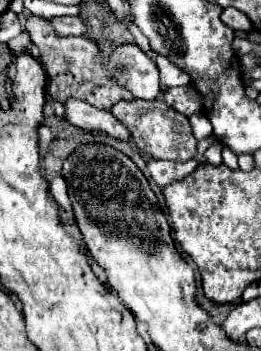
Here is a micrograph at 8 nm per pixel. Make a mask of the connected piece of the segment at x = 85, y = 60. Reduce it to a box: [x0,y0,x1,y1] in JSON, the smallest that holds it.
[25,16,133,110]

